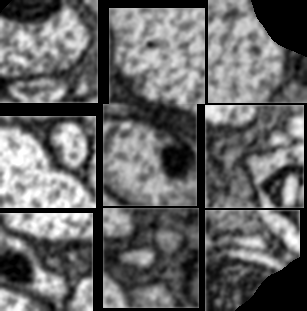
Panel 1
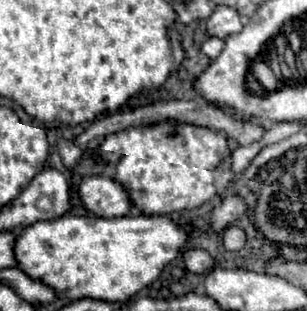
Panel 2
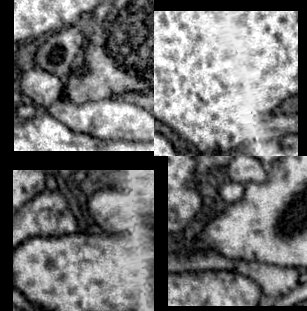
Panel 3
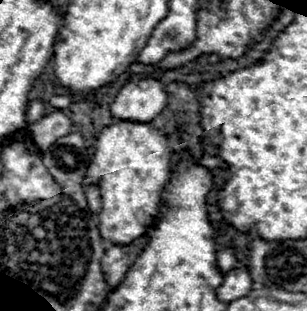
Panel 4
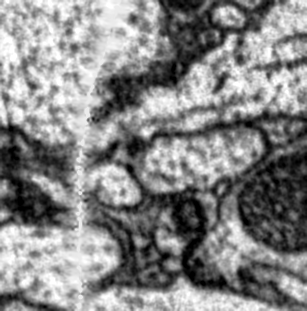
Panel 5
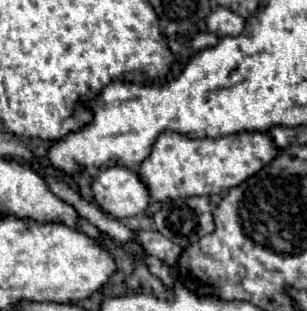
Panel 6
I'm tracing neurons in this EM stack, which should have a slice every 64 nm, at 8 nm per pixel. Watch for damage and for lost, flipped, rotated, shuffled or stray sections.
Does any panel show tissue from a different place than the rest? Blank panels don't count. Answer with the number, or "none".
none

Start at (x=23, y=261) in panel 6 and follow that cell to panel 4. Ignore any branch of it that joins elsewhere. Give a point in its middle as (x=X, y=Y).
(x=106, y=26)

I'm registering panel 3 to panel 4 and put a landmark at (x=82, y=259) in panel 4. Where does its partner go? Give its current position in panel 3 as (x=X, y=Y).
(x=145, y=1)

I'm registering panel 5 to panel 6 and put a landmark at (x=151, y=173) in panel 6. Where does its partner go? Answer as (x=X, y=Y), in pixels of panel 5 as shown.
(x=152, y=166)

